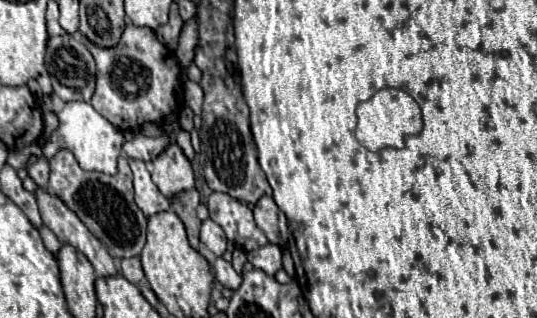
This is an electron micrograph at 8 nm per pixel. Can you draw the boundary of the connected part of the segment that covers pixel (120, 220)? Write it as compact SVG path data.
M60 149L50 159L50 181L46 191L64 201L64 205L78 215L78 219L88 227L88 231L106 245L108 253L114 259L140 255L146 243L146 217L134 203L132 171L124 157L120 157L118 161L116 175L96 175L80 169L68 149Z

